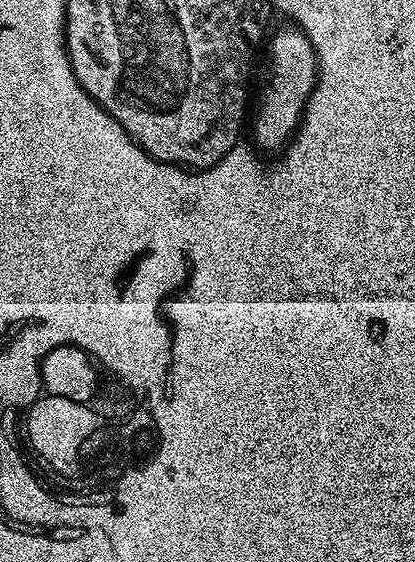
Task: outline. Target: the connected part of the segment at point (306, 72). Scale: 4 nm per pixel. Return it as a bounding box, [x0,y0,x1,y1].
[255,30,317,151]

